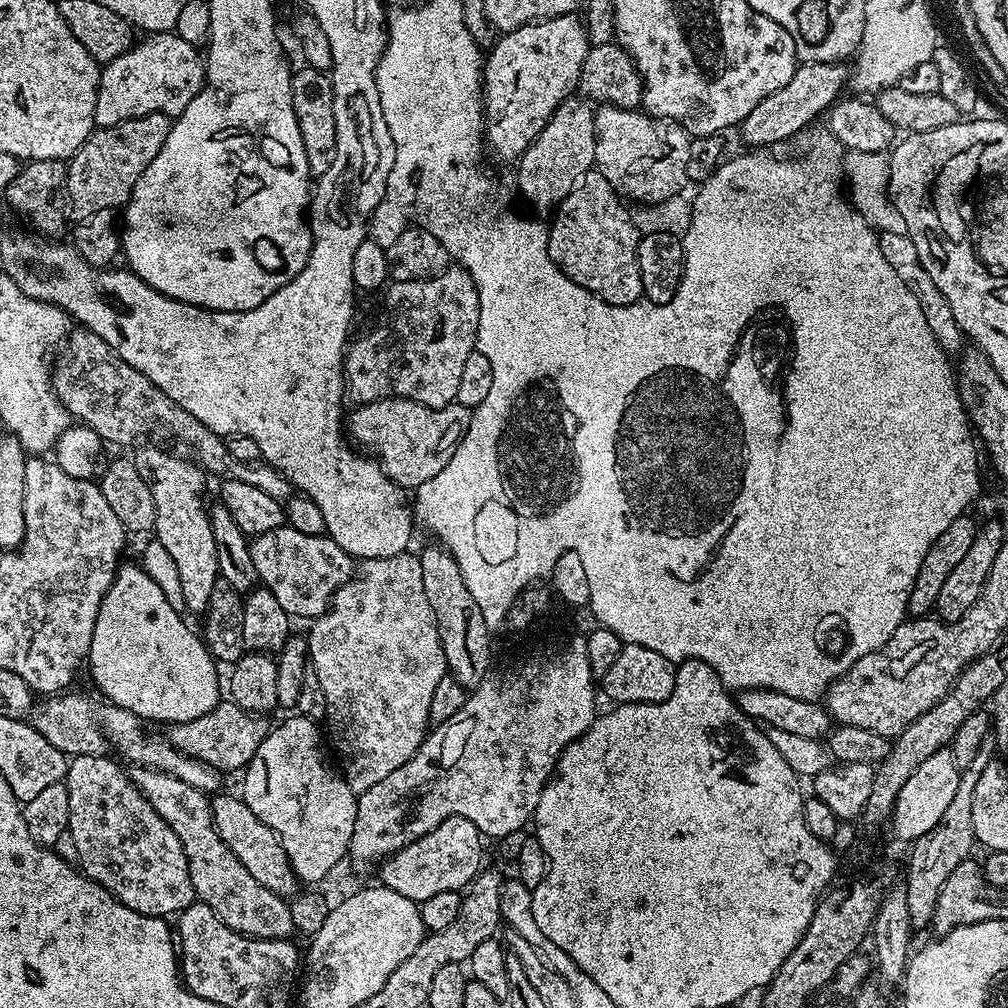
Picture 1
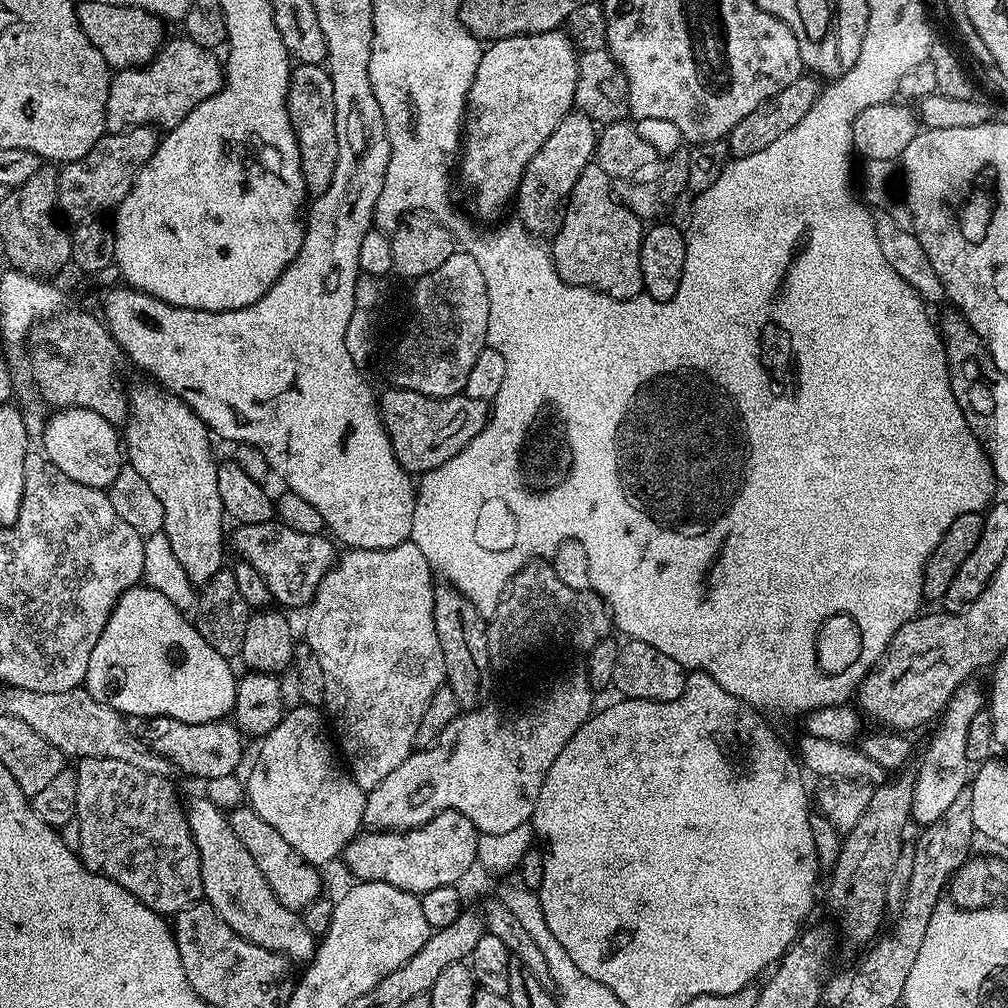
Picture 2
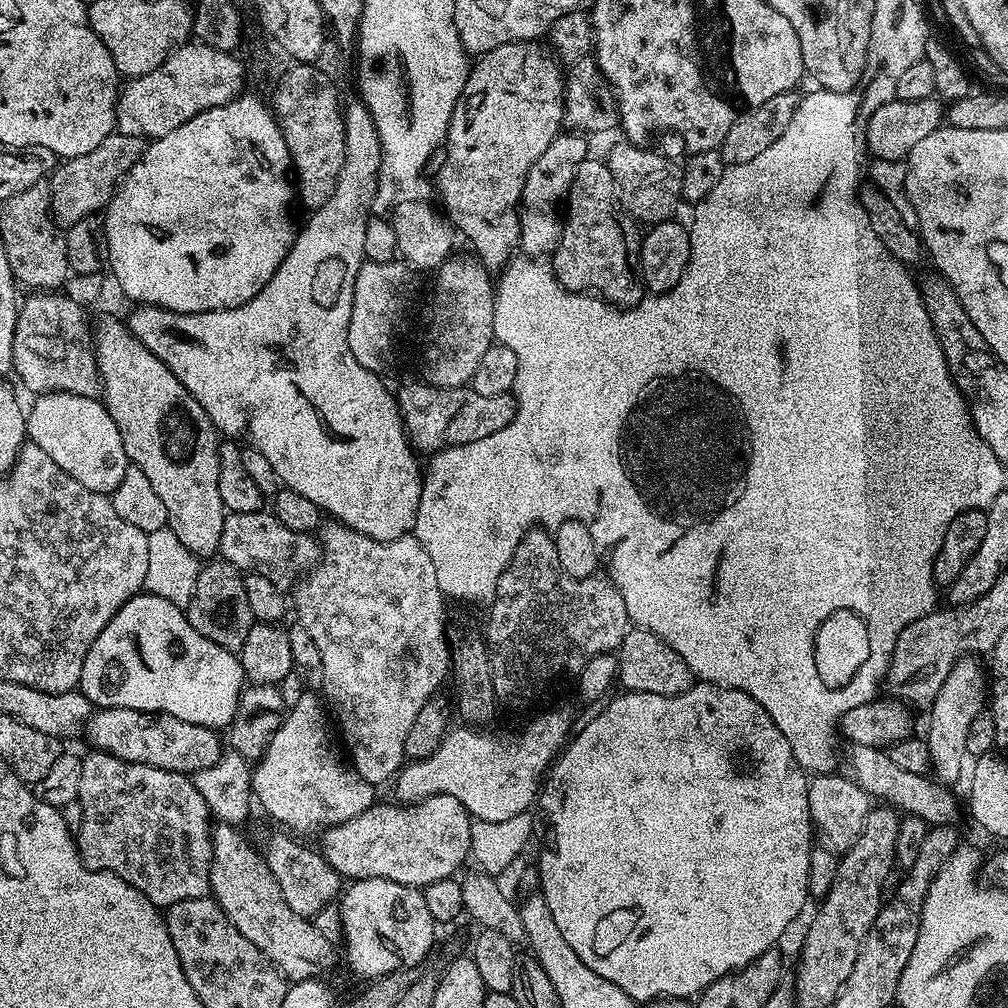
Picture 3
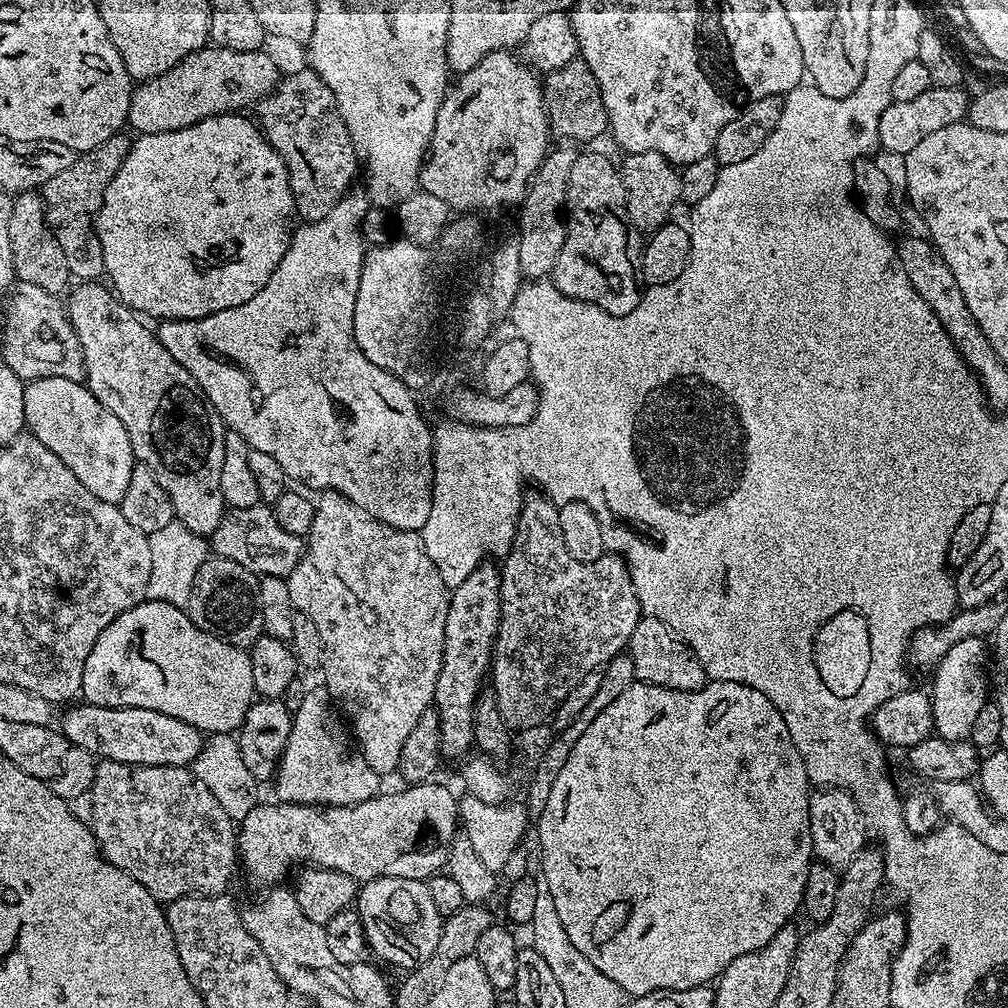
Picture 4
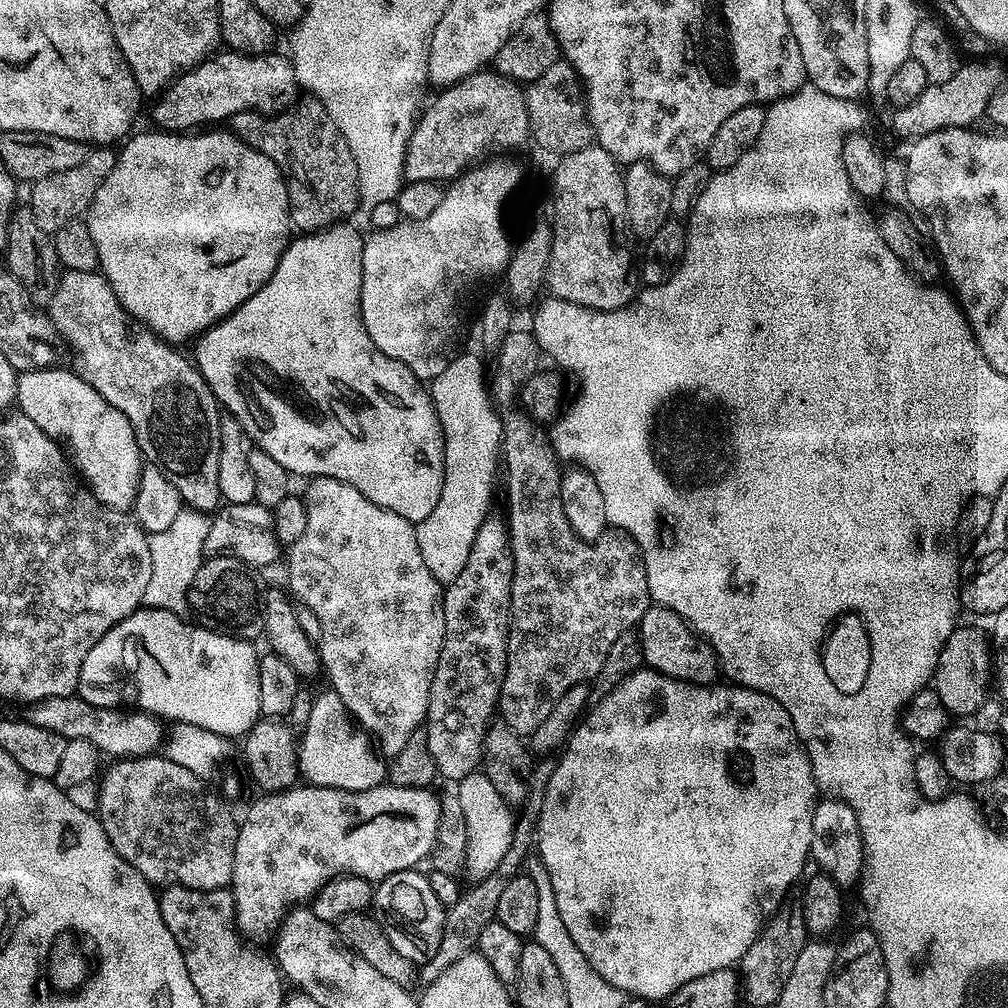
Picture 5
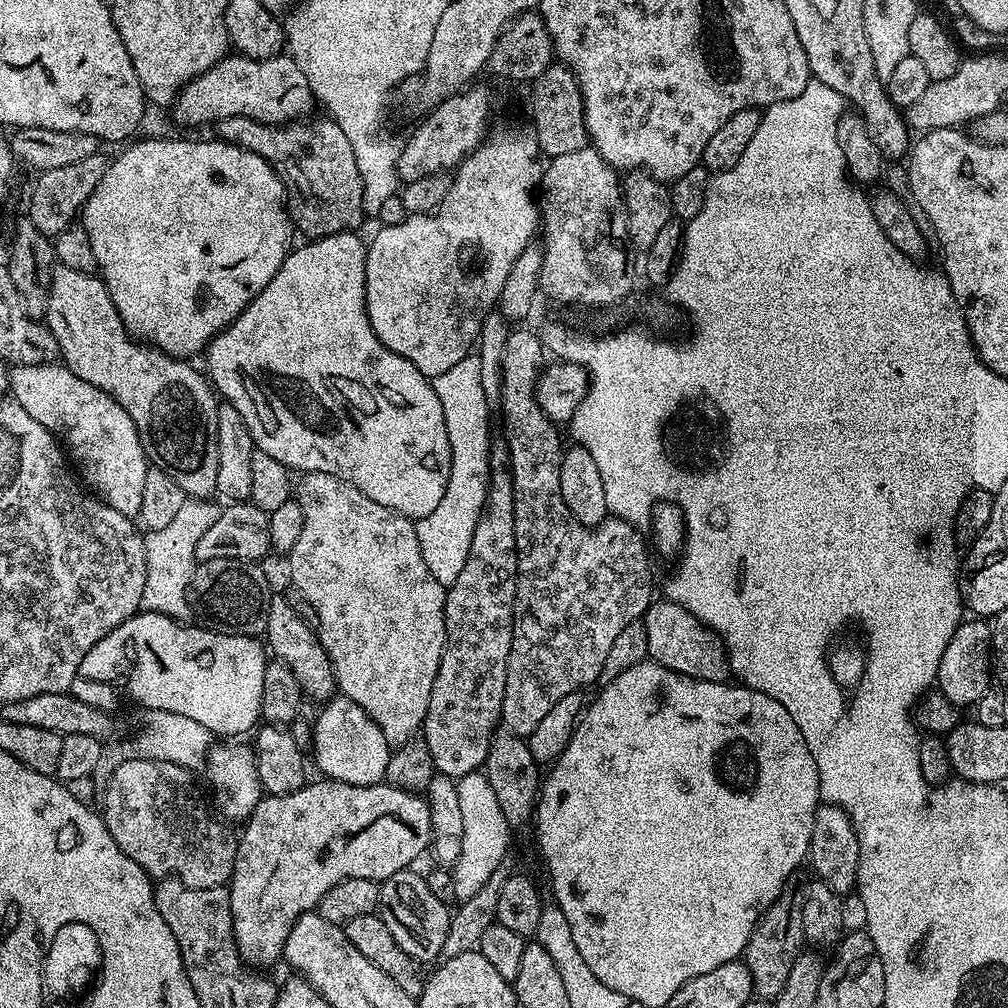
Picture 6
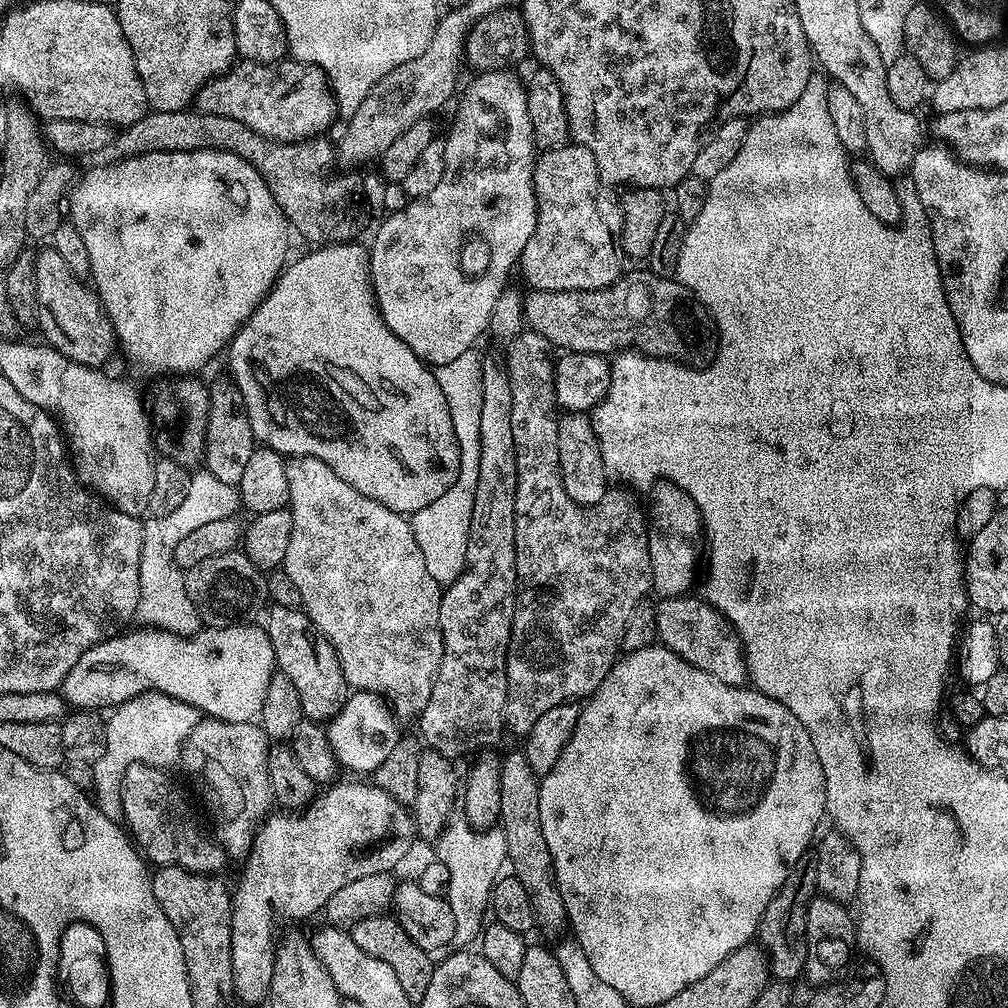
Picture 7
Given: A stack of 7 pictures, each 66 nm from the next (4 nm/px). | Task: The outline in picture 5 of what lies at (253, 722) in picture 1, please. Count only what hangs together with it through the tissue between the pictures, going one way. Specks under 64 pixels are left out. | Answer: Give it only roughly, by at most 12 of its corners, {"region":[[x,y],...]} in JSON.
{"region":[[79,694],[37,700],[26,719],[108,758],[151,756],[166,740],[152,713]]}

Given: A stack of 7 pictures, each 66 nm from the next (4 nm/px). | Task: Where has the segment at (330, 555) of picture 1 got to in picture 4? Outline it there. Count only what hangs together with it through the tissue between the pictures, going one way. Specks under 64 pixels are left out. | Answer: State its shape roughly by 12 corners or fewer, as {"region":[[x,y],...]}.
{"region":[[263,502],[225,511],[215,555],[287,578],[305,541]]}

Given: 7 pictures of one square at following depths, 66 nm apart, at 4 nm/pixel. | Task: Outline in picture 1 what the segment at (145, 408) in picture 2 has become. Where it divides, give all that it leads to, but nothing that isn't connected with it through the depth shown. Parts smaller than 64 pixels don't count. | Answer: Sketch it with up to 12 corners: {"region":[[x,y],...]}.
{"region":[[144,448],[134,456],[187,611],[220,579],[206,473]]}

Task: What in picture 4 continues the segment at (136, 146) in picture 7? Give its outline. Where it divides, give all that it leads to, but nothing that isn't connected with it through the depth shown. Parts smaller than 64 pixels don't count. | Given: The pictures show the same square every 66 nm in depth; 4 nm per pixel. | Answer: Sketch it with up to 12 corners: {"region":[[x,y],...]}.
{"region":[[311,67],[257,99],[295,215],[330,214],[358,148]]}

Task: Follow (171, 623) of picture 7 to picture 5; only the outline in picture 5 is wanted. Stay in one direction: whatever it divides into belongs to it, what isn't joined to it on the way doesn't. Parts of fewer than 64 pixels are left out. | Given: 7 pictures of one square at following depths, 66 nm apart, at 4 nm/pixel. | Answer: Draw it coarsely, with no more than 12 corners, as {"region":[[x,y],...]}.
{"region":[[184,510],[148,536],[144,604],[184,616],[210,520]]}

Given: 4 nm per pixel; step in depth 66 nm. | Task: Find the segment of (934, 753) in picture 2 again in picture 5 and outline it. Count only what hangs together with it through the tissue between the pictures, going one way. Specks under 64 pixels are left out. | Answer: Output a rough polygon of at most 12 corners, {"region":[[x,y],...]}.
{"region":[[980,628],[942,646],[934,687],[944,711],[975,717],[994,664]]}

